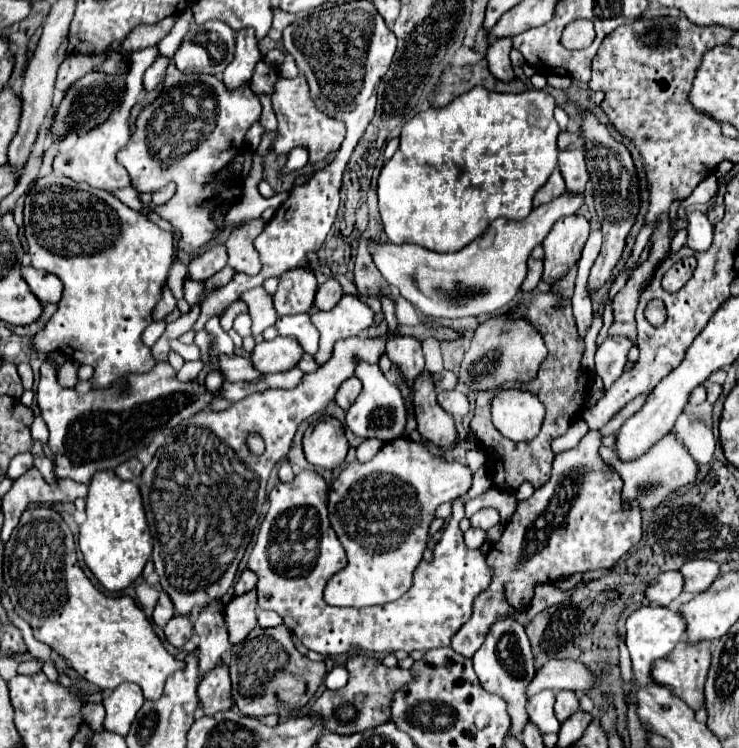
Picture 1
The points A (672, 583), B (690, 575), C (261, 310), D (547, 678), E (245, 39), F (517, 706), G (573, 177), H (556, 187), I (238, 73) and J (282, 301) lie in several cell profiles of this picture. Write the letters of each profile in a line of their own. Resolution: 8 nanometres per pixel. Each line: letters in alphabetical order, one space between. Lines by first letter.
A
B
C
D
E I
F
G
H
J

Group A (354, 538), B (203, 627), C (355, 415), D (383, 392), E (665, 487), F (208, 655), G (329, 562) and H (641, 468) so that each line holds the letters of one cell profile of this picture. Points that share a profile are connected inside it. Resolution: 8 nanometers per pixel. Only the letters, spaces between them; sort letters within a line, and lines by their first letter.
A
B F
C D
E H
G

